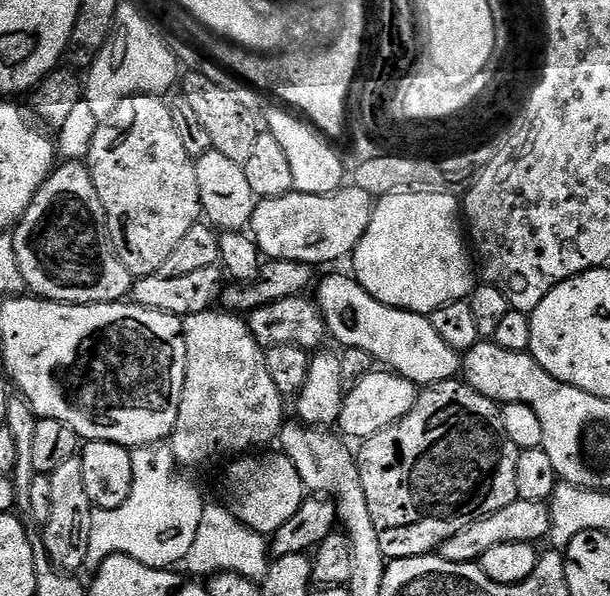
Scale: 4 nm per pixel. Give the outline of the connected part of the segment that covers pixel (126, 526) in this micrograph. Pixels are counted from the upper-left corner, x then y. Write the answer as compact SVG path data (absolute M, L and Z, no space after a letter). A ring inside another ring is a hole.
M161 443L133 448L131 457L132 491L127 501L119 509L95 508L93 513L86 558L89 570L97 570L104 560L114 555L130 556L141 564L165 570L185 560L196 538L206 500L192 480L170 475L176 461L170 445Z

